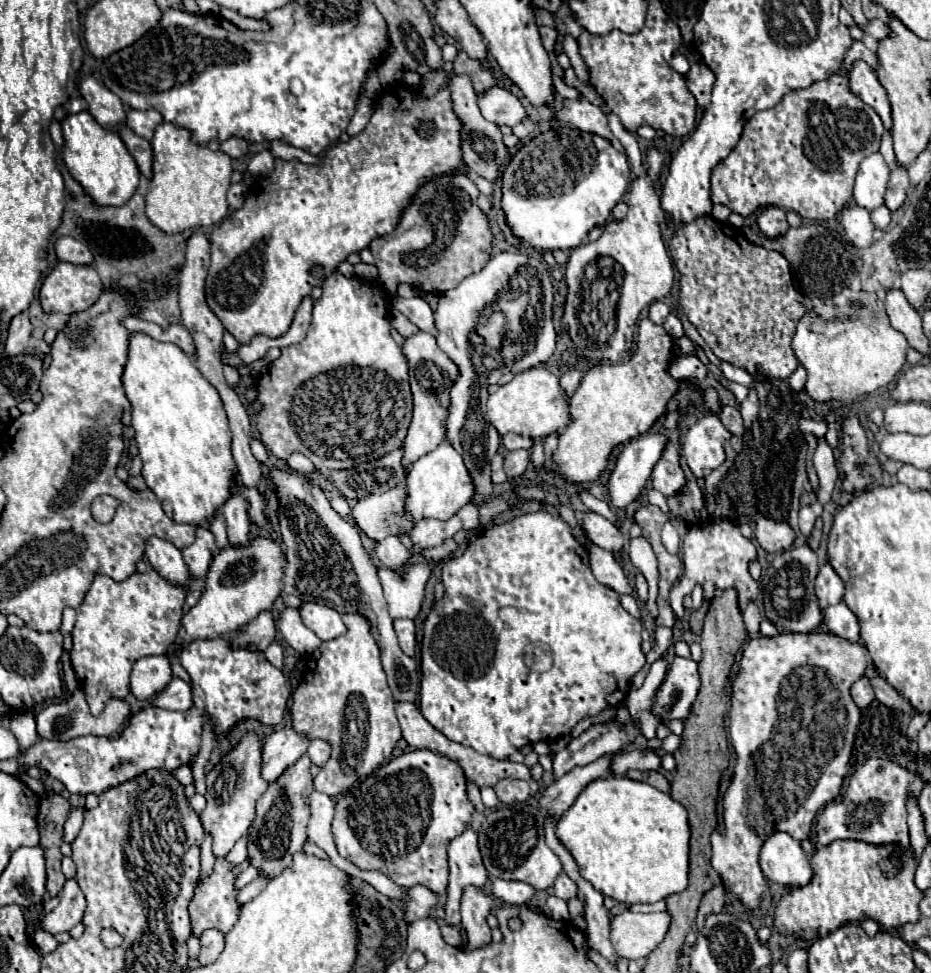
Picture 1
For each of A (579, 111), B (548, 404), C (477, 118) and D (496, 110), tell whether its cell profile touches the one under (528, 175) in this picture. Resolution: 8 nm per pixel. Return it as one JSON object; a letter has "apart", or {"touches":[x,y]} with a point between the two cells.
{"A":{"touches":[597,134]},"B":"apart","C":{"touches":[504,167]},"D":"apart"}

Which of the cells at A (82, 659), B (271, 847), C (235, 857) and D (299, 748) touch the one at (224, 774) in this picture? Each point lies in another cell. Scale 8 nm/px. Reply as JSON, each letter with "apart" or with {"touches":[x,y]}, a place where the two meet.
{"A":"apart","B":{"touches":[255,807]},"C":{"touches":[235,843]},"D":{"touches":[261,763]}}

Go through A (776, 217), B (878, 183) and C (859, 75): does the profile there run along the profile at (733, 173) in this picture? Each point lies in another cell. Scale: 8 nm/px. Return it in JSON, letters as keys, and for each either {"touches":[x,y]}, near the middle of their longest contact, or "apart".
{"A":{"touches":[774,205]},"B":{"touches":[856,173]},"C":{"touches":[864,101]}}

